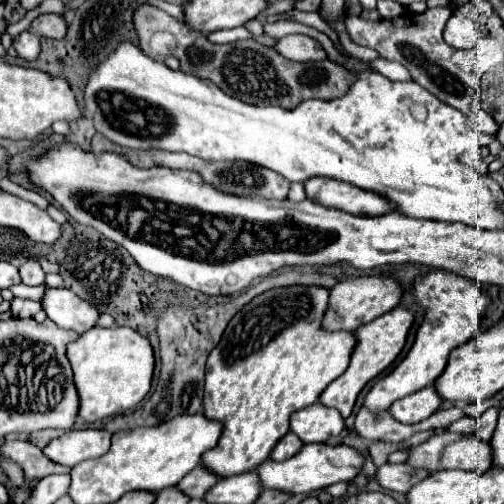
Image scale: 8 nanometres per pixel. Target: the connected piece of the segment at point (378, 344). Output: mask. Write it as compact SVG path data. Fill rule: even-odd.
M401 306L393 308L391 312L387 312L385 316L379 316L375 318L373 322L369 324L363 324L361 328L355 330L355 348L353 348L353 354L351 354L351 364L349 368L337 378L333 380L327 390L319 396L319 402L323 406L329 406L329 408L335 408L341 412L343 418L347 418L355 406L355 400L359 396L359 392L363 390L363 386L377 374L381 374L401 352L403 344L405 344L405 338L407 338L407 332L413 324L413 314Z

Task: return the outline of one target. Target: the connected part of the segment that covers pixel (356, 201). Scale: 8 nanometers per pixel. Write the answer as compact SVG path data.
M309 178L303 186L309 200L327 208L351 212L353 216L381 216L395 208L389 200L383 200L383 196L375 196L373 192L341 180Z

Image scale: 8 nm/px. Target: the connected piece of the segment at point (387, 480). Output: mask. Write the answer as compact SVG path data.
M385 464L377 468L377 480L383 488L393 490L393 492L409 492L417 482L425 480L431 476L429 470L425 468L415 468L411 464Z

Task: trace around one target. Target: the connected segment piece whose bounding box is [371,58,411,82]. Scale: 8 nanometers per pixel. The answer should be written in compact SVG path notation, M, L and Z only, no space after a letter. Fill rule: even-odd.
M377 58L375 62L371 62L371 66L381 72L383 76L387 76L389 80L399 80L399 82L407 82L411 80L411 74L399 64L399 62L387 62L383 58Z

